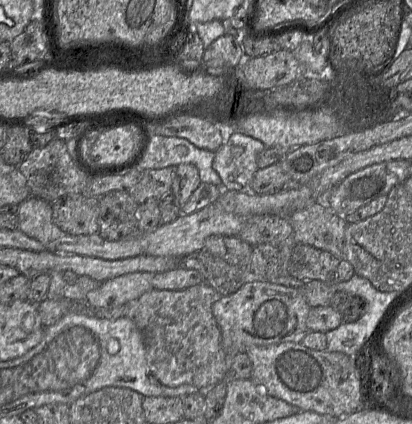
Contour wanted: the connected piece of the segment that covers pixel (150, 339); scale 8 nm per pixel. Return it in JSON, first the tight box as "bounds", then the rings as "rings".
{"bounds":[37,282,230,391],"rings":[[[204,282],[183,290],[153,288],[118,307],[96,309],[85,302],[46,298],[37,308],[45,328],[55,325],[71,312],[84,312],[103,319],[128,318],[141,331],[147,364],[162,385],[173,388],[192,385],[206,391],[227,378],[230,368],[230,357],[224,349],[221,330],[213,315],[213,304],[218,297],[214,288]]]}

